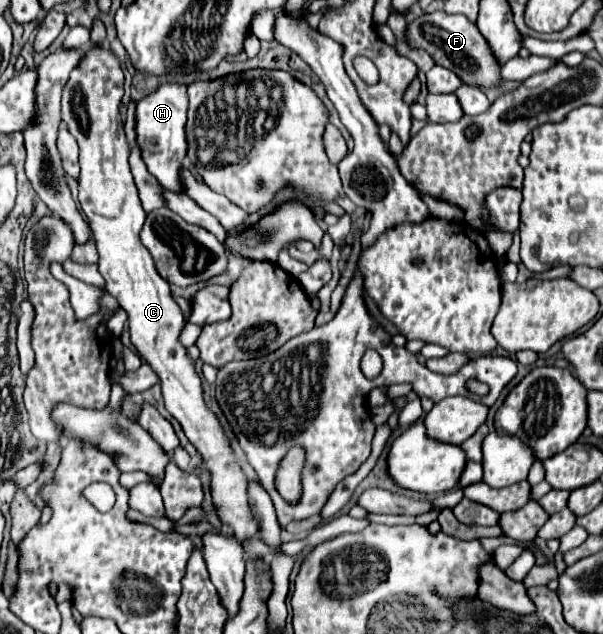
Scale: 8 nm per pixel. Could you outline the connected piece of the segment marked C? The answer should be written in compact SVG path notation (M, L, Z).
M91 47L85 53L83 63L79 63L79 67L71 73L61 101L63 123L79 143L79 203L97 241L99 273L107 283L105 289L129 315L131 343L137 347L141 359L159 375L165 409L181 423L187 439L203 455L205 469L211 471L213 501L223 525L231 527L235 539L257 537L257 521L251 515L247 499L247 477L239 469L215 413L203 401L201 379L193 361L187 359L185 347L177 341L181 327L185 325L183 313L169 293L169 283L159 277L151 253L139 239L145 223L145 211L137 197L137 187L127 163L129 145L125 141L123 121L119 115L121 97L123 71L119 67L119 59L107 47Z

